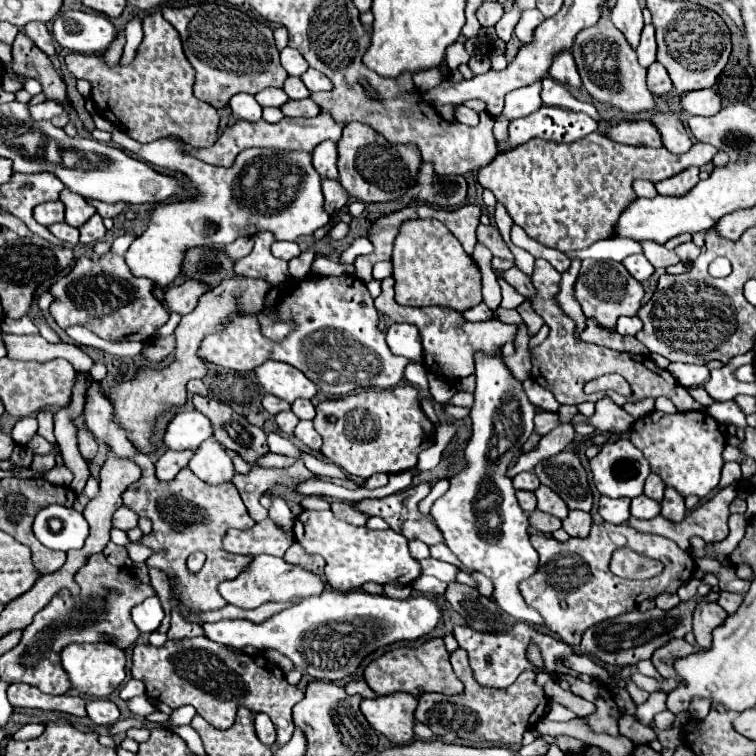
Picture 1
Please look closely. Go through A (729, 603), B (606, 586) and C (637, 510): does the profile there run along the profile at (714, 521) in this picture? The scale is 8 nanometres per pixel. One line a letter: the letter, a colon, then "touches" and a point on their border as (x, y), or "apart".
A: apart
B: touches (659, 535)
C: touches (644, 518)

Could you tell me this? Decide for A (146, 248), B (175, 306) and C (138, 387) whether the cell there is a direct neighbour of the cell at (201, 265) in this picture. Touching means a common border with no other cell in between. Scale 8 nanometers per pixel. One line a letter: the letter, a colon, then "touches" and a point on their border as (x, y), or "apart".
A: touches (197, 246)
B: touches (199, 282)
C: touches (221, 281)

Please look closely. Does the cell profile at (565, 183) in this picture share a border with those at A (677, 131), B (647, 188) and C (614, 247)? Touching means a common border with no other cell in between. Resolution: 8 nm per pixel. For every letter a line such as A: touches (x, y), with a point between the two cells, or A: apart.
A: touches (676, 153)
B: touches (642, 179)
C: touches (588, 246)

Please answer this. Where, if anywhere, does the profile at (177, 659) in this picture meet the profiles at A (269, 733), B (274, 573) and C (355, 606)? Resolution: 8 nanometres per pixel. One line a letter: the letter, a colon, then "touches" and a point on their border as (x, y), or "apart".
A: touches (271, 722)
B: apart
C: touches (215, 641)

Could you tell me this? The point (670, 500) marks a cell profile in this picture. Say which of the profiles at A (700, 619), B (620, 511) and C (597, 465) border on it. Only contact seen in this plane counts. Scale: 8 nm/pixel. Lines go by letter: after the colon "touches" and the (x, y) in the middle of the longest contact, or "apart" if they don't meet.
A: apart
B: apart
C: apart

